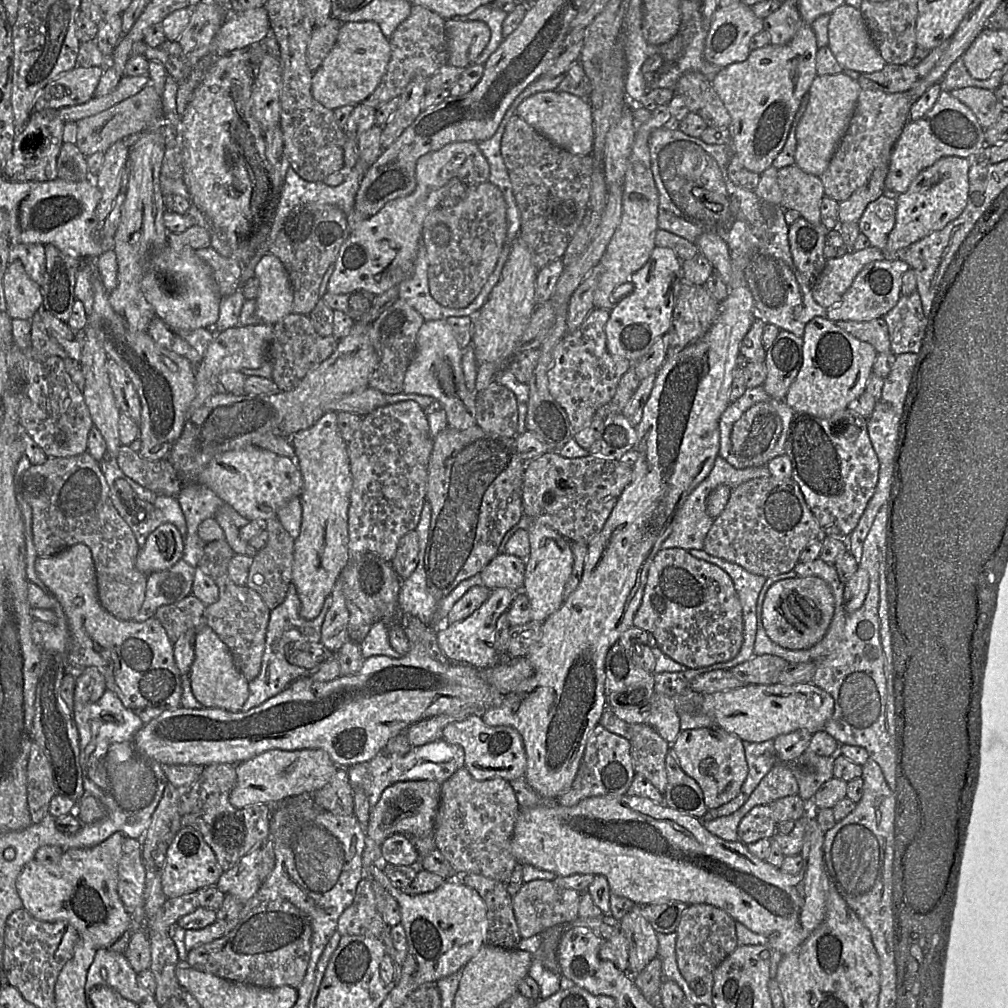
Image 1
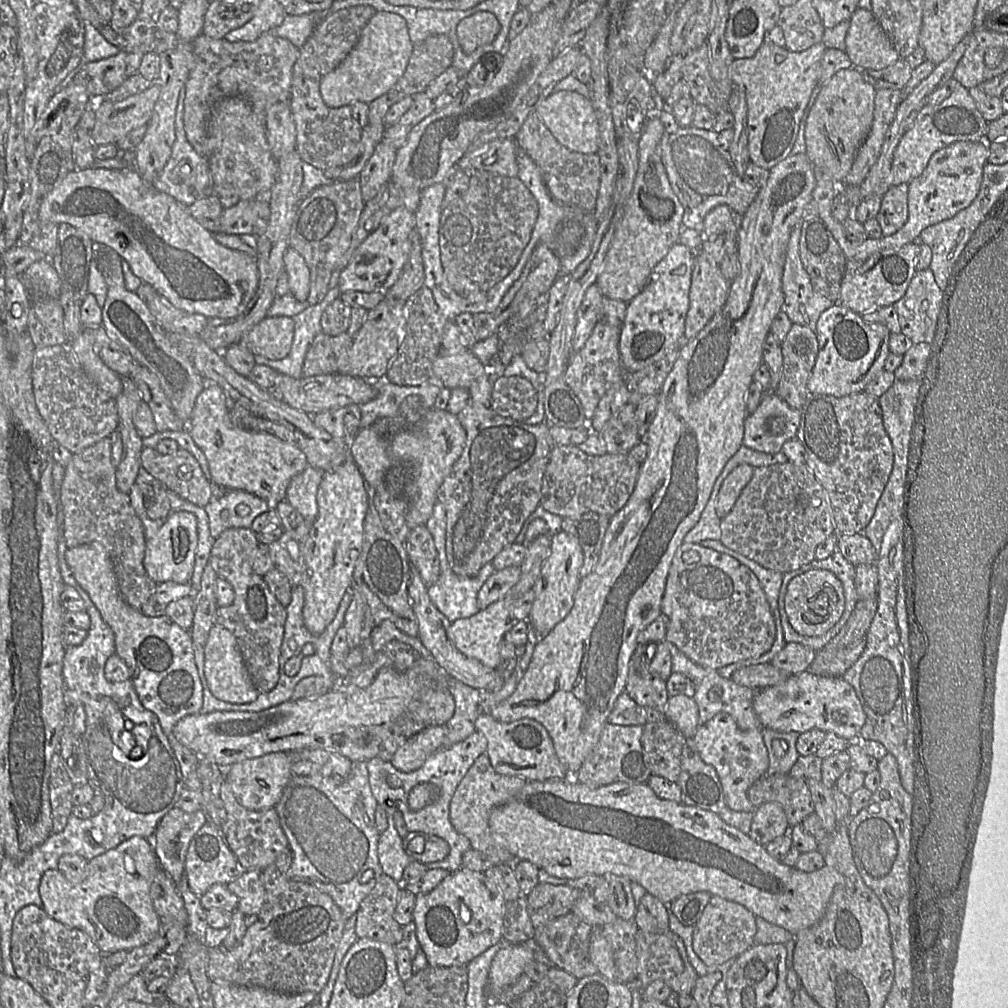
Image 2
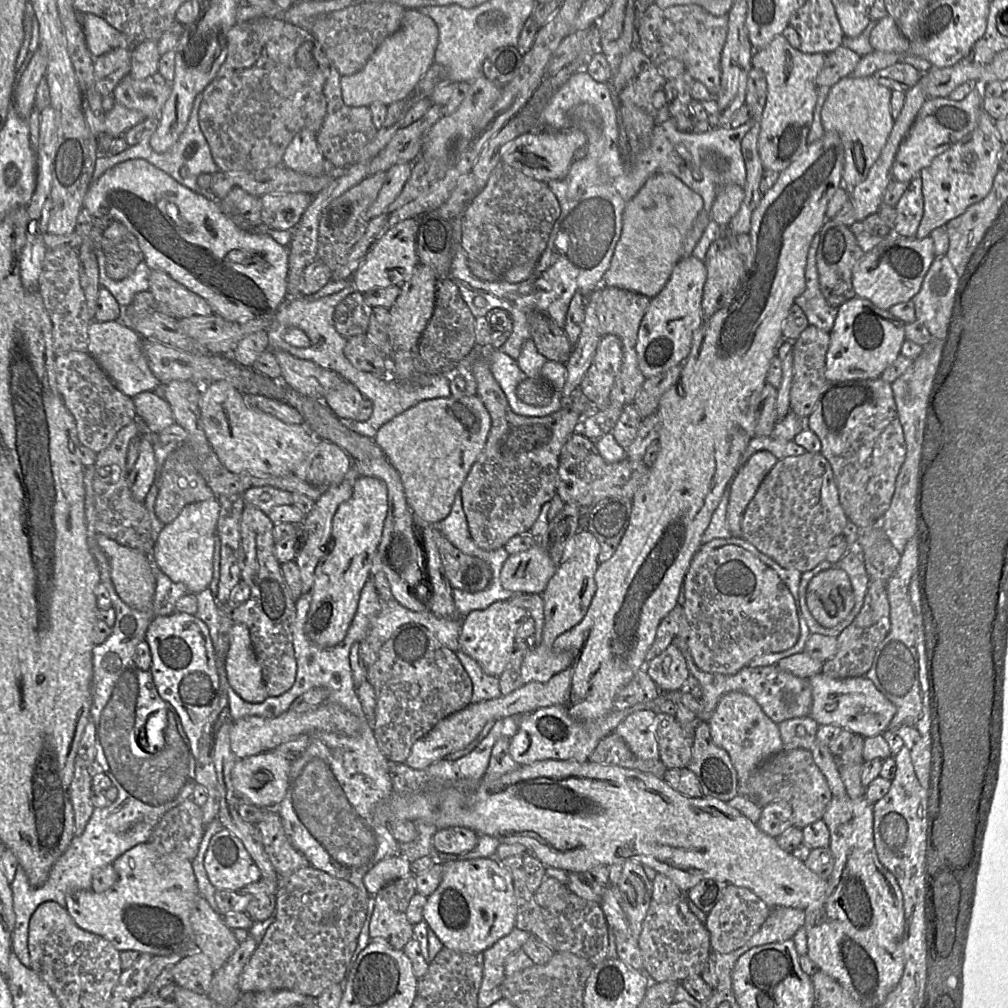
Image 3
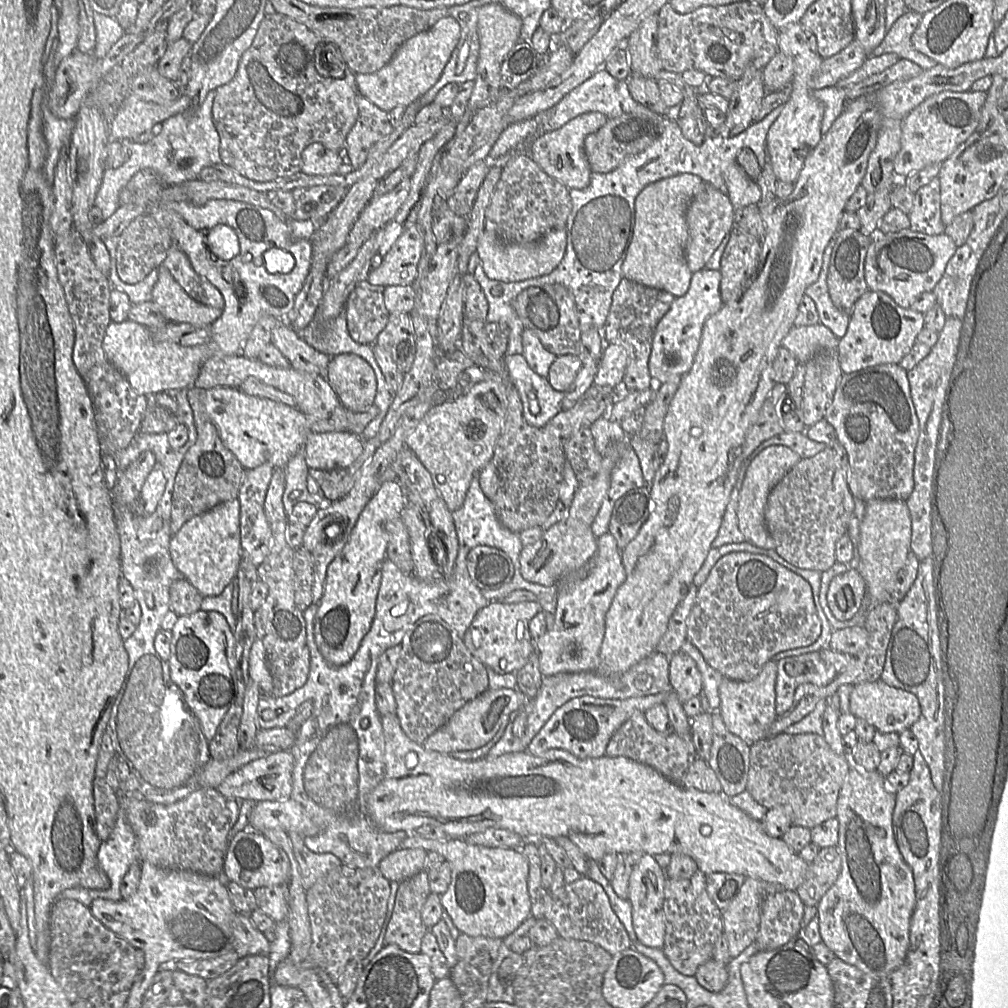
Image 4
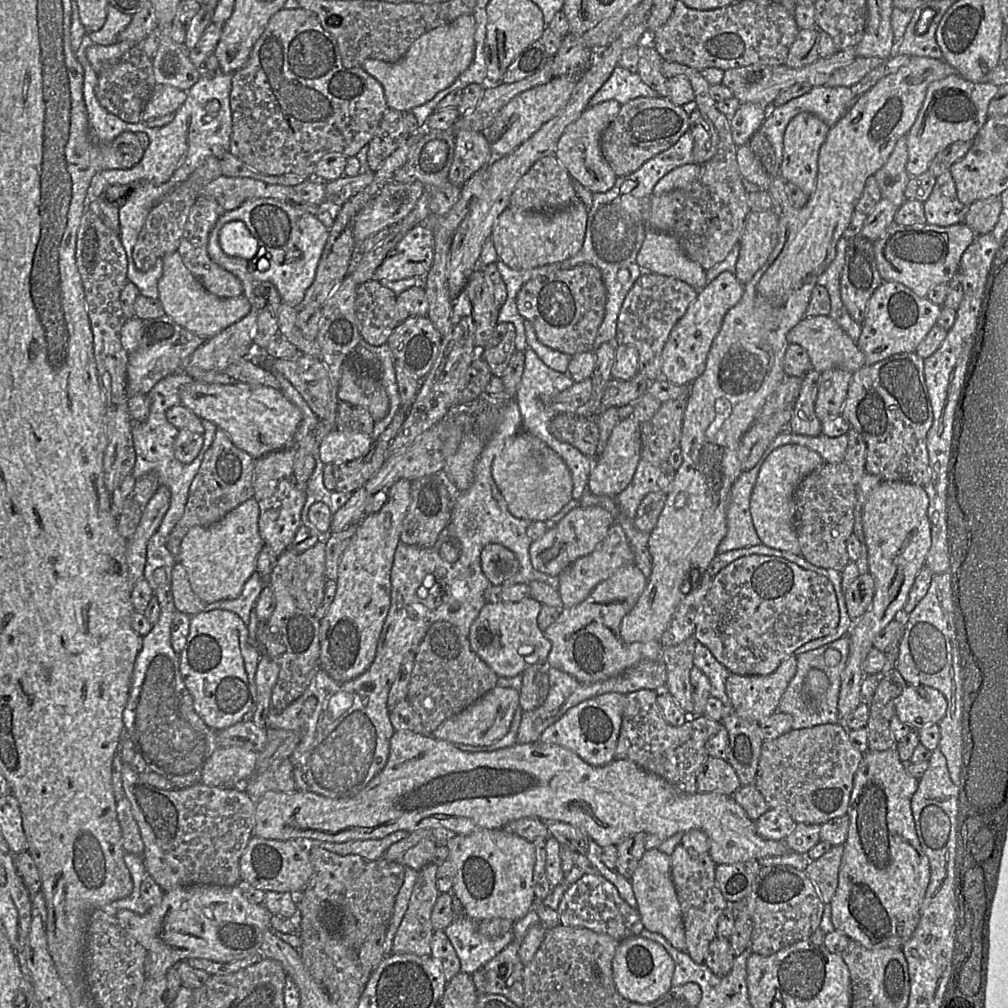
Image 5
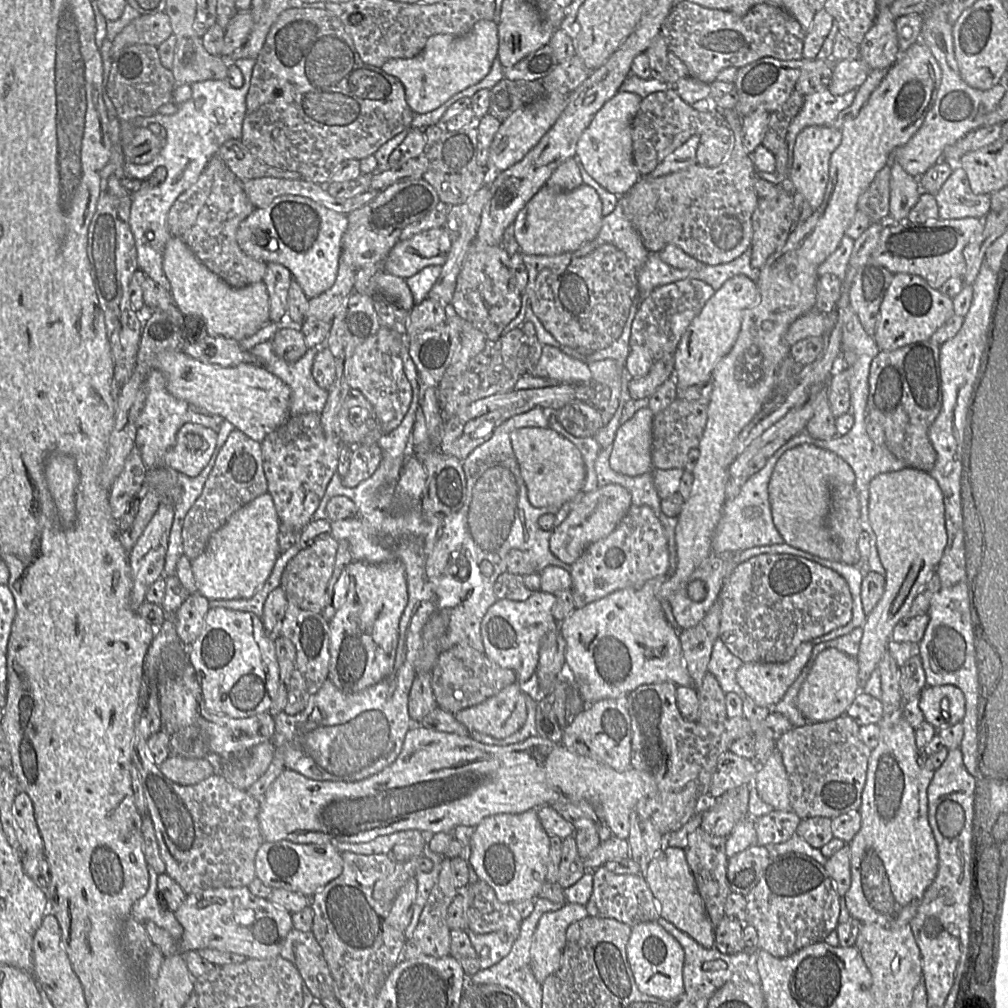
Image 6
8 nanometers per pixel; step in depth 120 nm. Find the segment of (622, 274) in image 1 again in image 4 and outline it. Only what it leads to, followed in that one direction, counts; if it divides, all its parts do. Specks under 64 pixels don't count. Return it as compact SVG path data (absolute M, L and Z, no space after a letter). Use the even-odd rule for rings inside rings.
M683 173L671 176L645 187L635 200L635 227L626 258L622 265L624 279L647 287L669 292L676 298L687 293L693 272L688 268L685 248L688 240L687 211L695 196L706 183L697 175Z

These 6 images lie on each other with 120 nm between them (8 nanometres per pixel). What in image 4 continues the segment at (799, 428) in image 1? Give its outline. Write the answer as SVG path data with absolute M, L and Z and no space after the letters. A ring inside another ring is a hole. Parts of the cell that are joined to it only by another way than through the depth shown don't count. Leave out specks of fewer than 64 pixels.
M881 364L857 372L843 374L837 384L833 398L825 411L824 420L833 426L836 432L836 439L844 447L847 453L849 461L847 482L855 500L860 499L864 502L868 502L872 499L906 500L909 497L914 487L914 453L919 437L919 420L911 399L910 386L907 378L907 371L905 369L901 368L898 364Z

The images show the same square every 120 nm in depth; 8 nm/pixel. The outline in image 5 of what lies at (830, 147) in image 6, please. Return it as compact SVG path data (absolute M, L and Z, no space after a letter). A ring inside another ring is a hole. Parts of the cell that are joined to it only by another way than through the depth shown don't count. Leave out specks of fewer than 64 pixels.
M801 112L788 123L783 137L783 157L779 173L786 182L798 186L809 197L816 188L819 150L830 130L820 118L809 112Z

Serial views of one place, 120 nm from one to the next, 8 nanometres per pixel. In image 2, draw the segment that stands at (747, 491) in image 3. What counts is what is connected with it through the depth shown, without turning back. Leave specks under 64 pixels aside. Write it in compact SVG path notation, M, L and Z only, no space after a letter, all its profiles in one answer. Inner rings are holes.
M740 464L723 481L716 500L716 513L724 518L734 507L742 490L751 480L755 468Z

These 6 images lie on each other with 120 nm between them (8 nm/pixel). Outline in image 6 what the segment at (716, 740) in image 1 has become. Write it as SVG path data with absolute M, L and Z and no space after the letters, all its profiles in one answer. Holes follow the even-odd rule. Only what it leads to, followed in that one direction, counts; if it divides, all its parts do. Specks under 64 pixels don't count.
M803 643L795 655L784 663L743 663L736 672L736 681L742 688L746 698L751 699L756 705L772 709L785 695L791 684L800 675L807 665L813 647L817 644Z

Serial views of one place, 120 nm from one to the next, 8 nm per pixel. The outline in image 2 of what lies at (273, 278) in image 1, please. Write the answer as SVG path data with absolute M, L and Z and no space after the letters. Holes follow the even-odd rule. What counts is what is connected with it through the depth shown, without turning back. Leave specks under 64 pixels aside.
M288 249L284 255L284 272L290 294L298 301L305 301L309 293L310 271L304 258L294 249Z

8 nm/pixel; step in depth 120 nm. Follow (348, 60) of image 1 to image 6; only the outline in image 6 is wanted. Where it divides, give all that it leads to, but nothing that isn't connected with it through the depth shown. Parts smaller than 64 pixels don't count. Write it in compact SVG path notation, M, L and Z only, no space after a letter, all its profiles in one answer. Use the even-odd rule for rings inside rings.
M481 20L464 36L436 34L423 50L409 59L390 59L382 69L401 81L407 104L414 113L424 114L445 104L453 95L480 82L490 72L499 48L496 21Z

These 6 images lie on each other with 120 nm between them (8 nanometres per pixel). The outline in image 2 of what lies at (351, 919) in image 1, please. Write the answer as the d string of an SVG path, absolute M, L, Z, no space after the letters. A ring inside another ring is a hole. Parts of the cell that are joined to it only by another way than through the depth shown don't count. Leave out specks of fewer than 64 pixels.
M382 874L355 914L355 932L359 939L371 939L392 946L403 939L402 926L394 919L403 886Z

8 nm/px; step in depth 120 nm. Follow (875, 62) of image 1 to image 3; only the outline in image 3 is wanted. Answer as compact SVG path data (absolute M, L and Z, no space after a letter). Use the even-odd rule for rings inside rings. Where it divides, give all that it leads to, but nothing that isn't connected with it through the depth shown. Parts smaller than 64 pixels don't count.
M888 15L874 21L874 26L869 35L869 42L873 51L899 55L904 55L907 52L910 43L901 34L893 18Z

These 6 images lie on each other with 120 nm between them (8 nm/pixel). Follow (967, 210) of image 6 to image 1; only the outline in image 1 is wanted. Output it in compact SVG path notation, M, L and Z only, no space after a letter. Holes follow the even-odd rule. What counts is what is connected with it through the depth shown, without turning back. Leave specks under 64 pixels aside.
M883 194L869 203L859 218L858 226L870 244L880 250L886 246L896 220L897 201L894 194Z

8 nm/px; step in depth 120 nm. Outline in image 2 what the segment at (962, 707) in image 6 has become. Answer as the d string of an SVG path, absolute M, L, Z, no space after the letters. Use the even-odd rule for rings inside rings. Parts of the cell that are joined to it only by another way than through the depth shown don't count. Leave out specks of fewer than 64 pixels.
M808 670L791 675L780 684L757 690L753 699L753 708L763 728L798 733L819 729L834 732L849 741L856 741L859 738L859 732L866 719L854 688L843 677L817 675Z

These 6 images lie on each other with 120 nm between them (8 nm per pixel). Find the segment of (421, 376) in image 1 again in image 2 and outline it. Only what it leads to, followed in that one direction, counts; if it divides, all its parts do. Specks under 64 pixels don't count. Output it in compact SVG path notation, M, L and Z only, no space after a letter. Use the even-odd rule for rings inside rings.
M453 321L445 325L441 347L433 363L433 376L441 382L442 388L463 388L472 401L490 405L492 379L470 348L460 341L459 328Z

